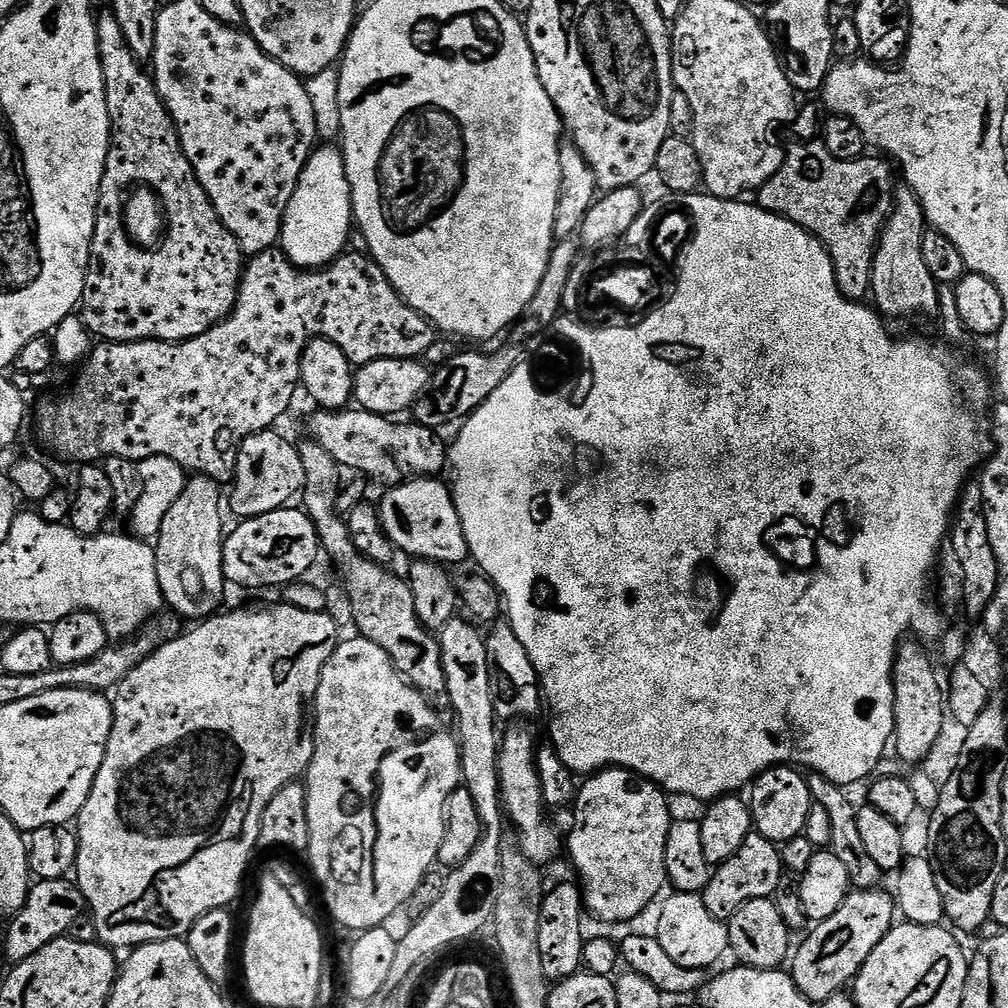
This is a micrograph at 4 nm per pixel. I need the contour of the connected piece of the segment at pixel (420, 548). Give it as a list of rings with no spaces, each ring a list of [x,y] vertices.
[[[417,478],[415,480],[405,480],[404,483],[398,484],[387,489],[384,501],[378,504],[378,515],[380,524],[384,527],[385,534],[392,542],[393,549],[402,551],[408,555],[408,558],[418,560],[435,560],[437,564],[453,566],[460,564],[465,559],[469,559],[470,553],[466,534],[462,530],[462,522],[458,518],[456,509],[456,498],[451,487],[448,488],[443,484],[440,478]]]

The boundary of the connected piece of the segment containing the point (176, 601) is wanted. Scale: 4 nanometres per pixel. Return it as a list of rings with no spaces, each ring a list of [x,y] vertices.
[[[193,475],[185,483],[182,494],[178,494],[178,502],[170,506],[170,514],[166,514],[160,527],[160,535],[154,540],[160,593],[164,596],[165,605],[185,621],[206,620],[209,616],[217,615],[222,608],[220,603],[224,600],[224,588],[226,589],[224,579],[226,527],[224,528],[224,512],[220,509],[220,492],[222,492],[221,485],[210,479],[209,476]]]

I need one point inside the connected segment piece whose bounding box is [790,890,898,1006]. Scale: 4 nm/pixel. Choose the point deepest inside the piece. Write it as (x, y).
(830, 957)

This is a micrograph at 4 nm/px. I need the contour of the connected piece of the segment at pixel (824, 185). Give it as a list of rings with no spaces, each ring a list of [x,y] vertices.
[[[822,142],[791,145],[778,174],[758,189],[759,207],[785,216],[823,244],[836,271],[838,290],[857,302],[869,295],[874,254],[894,203],[893,165],[884,158],[868,159],[842,162]]]

